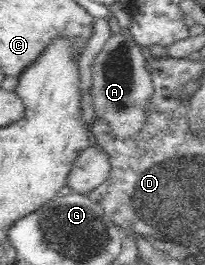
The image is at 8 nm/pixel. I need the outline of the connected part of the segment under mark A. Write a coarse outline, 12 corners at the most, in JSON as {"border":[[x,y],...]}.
{"border":[[129,30],[93,60],[96,120],[139,134],[154,87]]}

